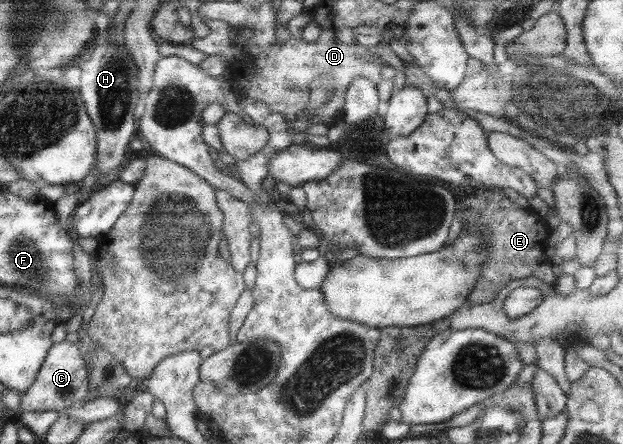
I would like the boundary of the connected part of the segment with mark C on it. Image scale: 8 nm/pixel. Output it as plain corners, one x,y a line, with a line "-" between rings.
65,340
52,344
47,349
47,354
35,375
33,383
20,394
18,412
55,411
58,413
71,405
86,399
87,394
87,370
80,355
81,344
71,343

